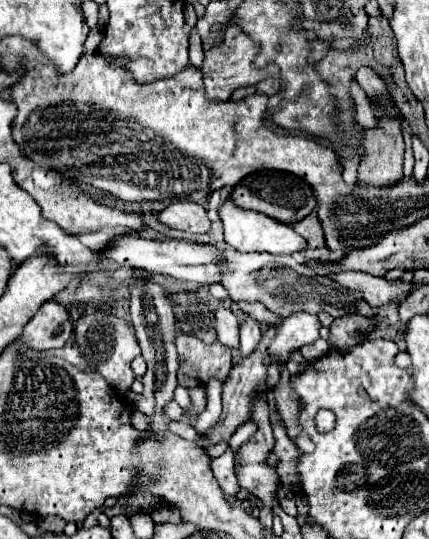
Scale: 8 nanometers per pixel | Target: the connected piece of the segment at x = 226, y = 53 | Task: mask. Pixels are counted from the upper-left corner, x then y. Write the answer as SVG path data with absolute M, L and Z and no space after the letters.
M233 25L225 27L225 41L223 47L219 49L211 49L205 53L205 61L201 67L203 73L203 83L205 83L205 95L211 101L227 101L231 97L231 93L237 87L247 87L247 85L255 85L261 79L265 79L267 75L275 75L275 67L269 65L265 69L257 69L253 67L253 57L257 53L257 47L253 45L253 41L249 37L245 37L243 33L239 33Z

